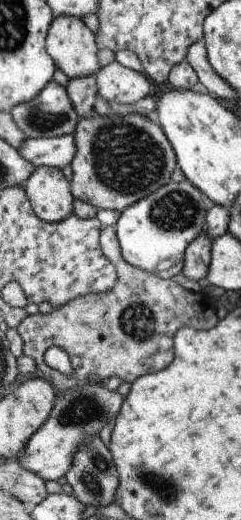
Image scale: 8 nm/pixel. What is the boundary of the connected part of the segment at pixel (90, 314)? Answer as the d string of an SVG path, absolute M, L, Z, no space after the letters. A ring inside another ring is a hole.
M106 226L101 231L101 249L116 269L117 279L110 293L82 295L65 306L54 307L50 313L27 316L16 327L24 341L24 355L36 361L37 369L51 381L55 391L73 389L89 375L100 380L120 377L132 383L142 375L161 371L173 361L173 341L179 329L195 327L195 321L199 321L199 329L211 329L219 321L217 302L207 293L187 290L173 278L163 279L127 263L115 227ZM54 345L68 353L76 373L73 381L47 366L43 355Z

